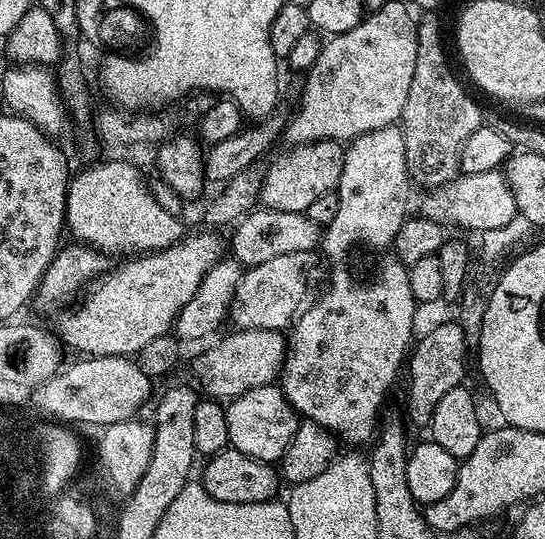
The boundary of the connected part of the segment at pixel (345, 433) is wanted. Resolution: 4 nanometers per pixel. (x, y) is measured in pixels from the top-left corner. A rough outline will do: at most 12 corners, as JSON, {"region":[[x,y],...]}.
{"region":[[397,124],[345,146],[326,290],[288,333],[299,418],[369,446],[412,352]]}

